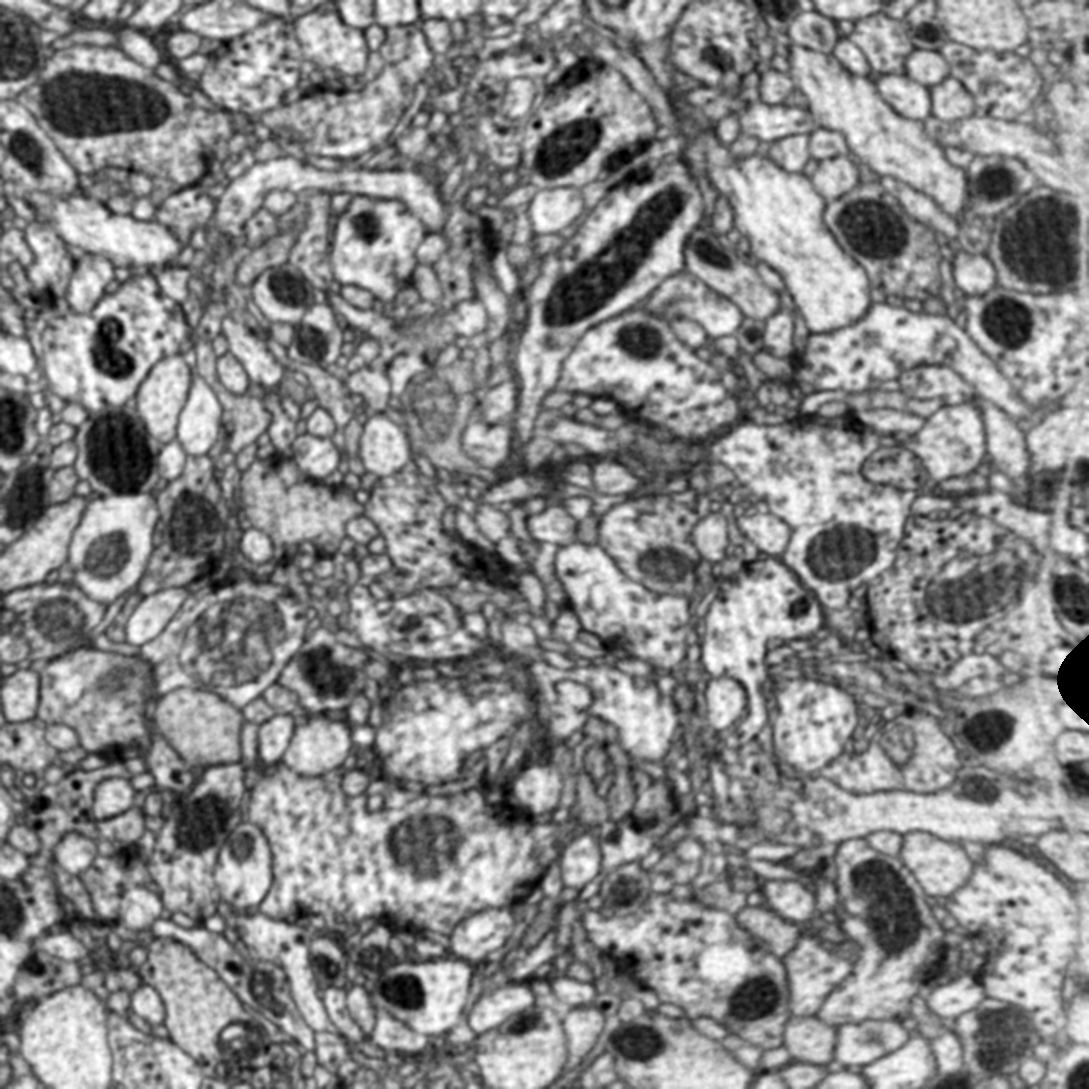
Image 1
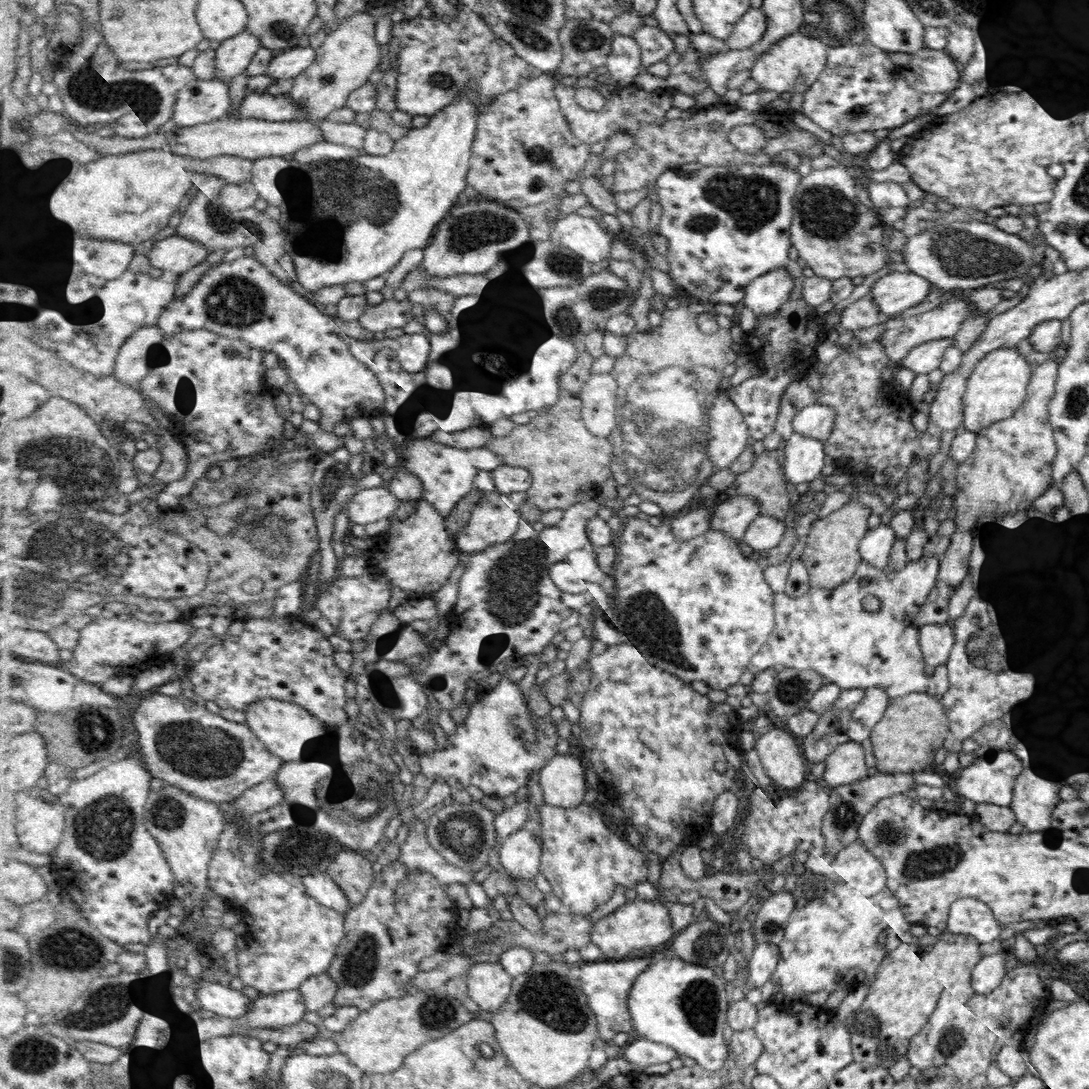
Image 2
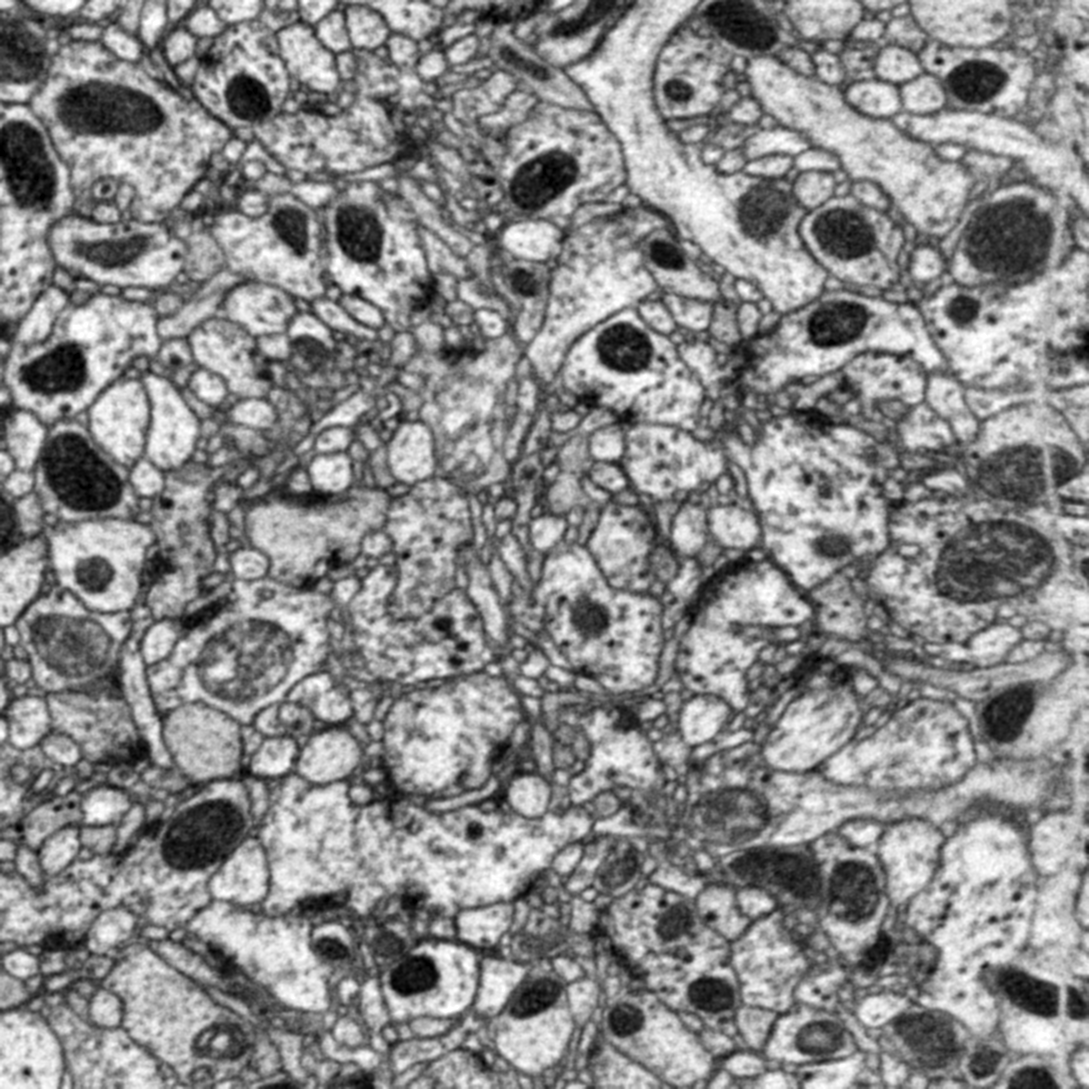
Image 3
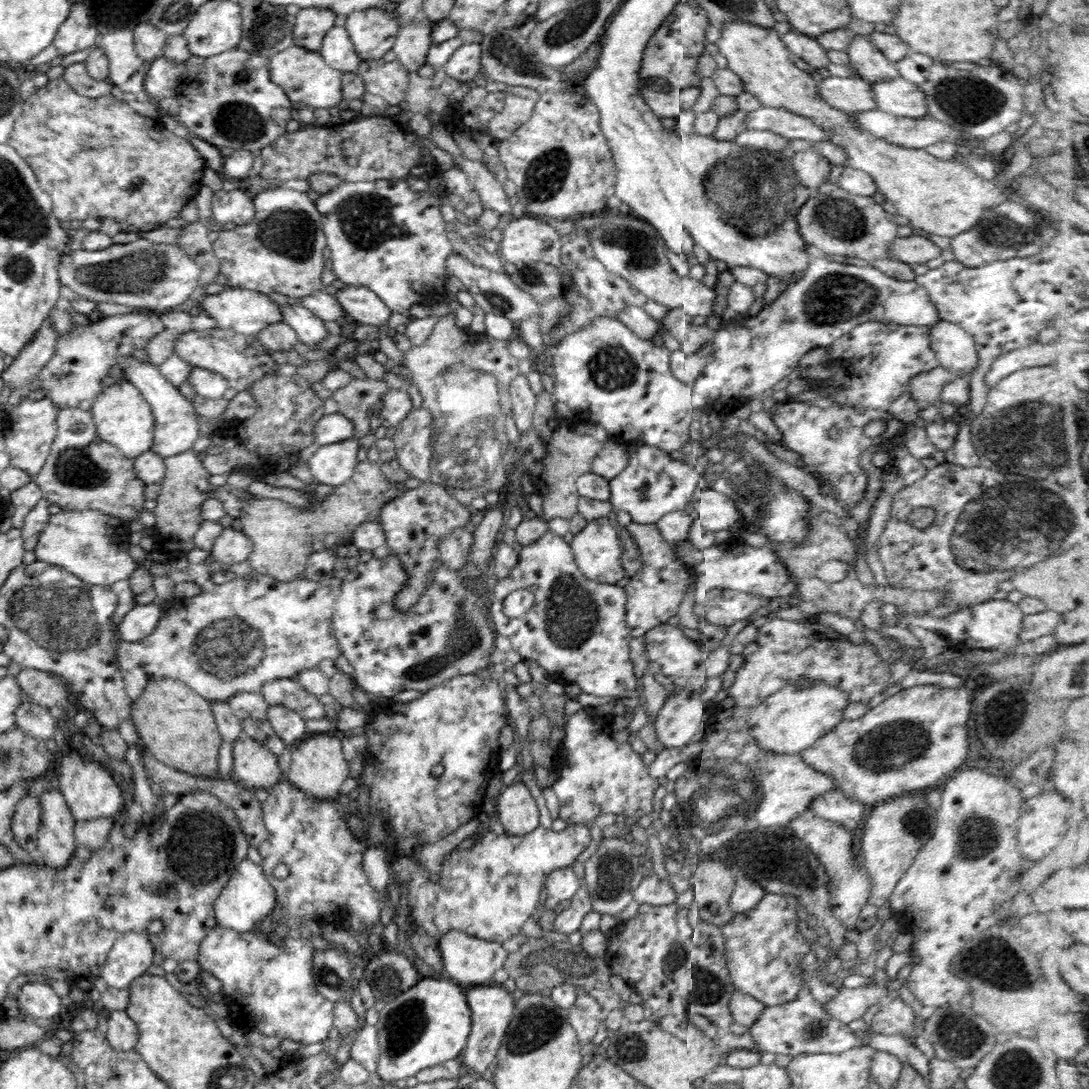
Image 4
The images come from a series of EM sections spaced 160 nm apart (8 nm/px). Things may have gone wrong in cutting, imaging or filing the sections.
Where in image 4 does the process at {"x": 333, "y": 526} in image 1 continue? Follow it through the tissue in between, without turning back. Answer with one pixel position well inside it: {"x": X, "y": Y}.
{"x": 284, "y": 536}

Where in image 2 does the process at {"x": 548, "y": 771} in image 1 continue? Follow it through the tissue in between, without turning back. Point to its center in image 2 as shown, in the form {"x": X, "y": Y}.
{"x": 563, "y": 781}

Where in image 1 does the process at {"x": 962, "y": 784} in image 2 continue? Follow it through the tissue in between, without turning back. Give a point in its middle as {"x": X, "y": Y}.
{"x": 115, "y": 796}

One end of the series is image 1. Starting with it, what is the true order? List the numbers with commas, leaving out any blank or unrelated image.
1, 3, 4, 2

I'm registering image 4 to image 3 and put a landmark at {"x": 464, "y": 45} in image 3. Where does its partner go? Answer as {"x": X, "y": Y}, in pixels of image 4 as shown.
{"x": 476, "y": 49}

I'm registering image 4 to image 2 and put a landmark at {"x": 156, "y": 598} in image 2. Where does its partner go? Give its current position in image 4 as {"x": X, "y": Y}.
{"x": 935, "y": 580}

